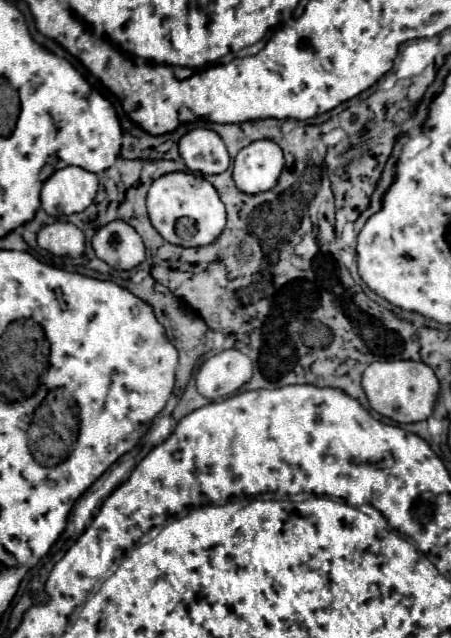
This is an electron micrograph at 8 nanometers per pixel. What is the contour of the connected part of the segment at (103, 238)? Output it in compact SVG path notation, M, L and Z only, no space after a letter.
M119 219L101 227L91 245L97 257L117 271L129 271L145 261L145 245L139 233Z

